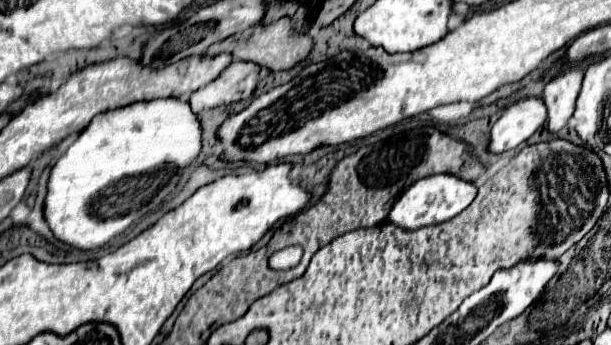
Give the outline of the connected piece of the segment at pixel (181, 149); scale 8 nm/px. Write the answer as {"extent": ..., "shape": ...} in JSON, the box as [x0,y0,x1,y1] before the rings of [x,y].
{"extent":[43,100,201,250],"shape":[[[151,100],[131,104],[129,108],[117,108],[117,112],[105,112],[105,116],[97,116],[97,120],[77,136],[77,140],[51,168],[43,206],[45,222],[53,236],[63,244],[79,250],[99,248],[129,228],[143,214],[155,210],[167,194],[171,194],[183,176],[183,168],[187,168],[199,152],[201,124],[183,100]]]}

